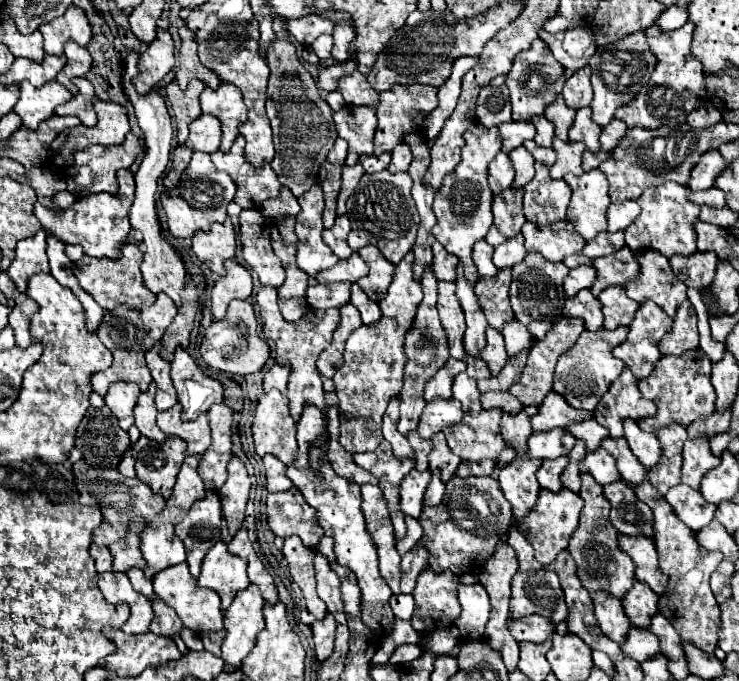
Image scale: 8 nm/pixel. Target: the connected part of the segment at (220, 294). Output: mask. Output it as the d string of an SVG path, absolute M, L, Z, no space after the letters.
M235 258L225 262L225 276L217 280L211 294L211 308L213 316L221 320L231 300L243 298L247 300L253 292L253 278L245 266L241 266Z

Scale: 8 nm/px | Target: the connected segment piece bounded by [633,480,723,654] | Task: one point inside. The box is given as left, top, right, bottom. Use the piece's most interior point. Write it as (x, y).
(688, 602)

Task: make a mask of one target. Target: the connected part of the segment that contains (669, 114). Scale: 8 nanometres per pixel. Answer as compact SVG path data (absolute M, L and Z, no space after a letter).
M687 22L679 30L663 32L657 26L647 28L647 44L651 52L657 56L657 66L651 74L649 88L645 94L637 94L635 100L627 106L621 106L615 112L615 118L623 120L629 128L633 126L643 126L647 130L655 130L659 126L679 126L687 120L687 114L693 112L695 108L703 106L707 100L707 90L705 90L705 76L703 76L703 66L691 56L689 44L693 36L695 26Z

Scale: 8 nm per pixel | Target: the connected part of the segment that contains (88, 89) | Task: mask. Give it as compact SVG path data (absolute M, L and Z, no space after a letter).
M73 78L73 84L77 86L77 94L63 106L55 108L55 114L59 116L77 116L85 126L93 126L97 122L97 114L93 110L95 92L87 78Z

